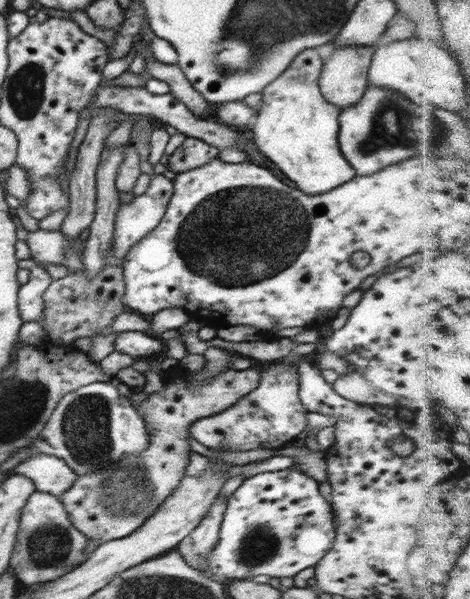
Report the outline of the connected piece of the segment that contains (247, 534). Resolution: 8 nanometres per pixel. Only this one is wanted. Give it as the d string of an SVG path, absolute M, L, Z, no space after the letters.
M293 465L280 471L264 472L253 475L251 478L246 478L242 484L228 497L228 505L220 525L220 535L218 537L218 543L214 545L214 549L208 553L206 557L206 570L213 575L212 579L221 581L222 579L252 579L259 575L269 575L270 577L294 577L297 573L300 573L302 569L306 567L315 566L326 553L332 547L334 539L336 537L335 532L335 518L333 515L333 509L331 508L331 502L329 502L319 490L319 482L308 474L302 472L299 467Z

